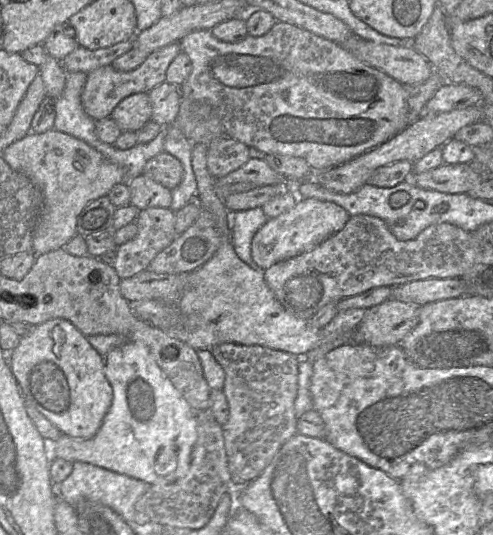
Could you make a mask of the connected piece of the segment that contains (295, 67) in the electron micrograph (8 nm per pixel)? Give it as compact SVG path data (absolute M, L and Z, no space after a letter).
M276 22L262 36L248 35L240 42L225 42L217 39L211 30L195 30L179 41L181 51L188 55L192 63L192 71L186 81L180 86L181 98L191 101L191 116L202 120L207 116L216 116L220 120L226 136L238 140L248 147L255 147L268 154L282 154L301 157L307 161L314 172L325 171L341 165L362 153L371 150L388 141L404 130L409 124L407 93L405 86L384 72L360 61L357 57L331 40L318 36L298 26Z

